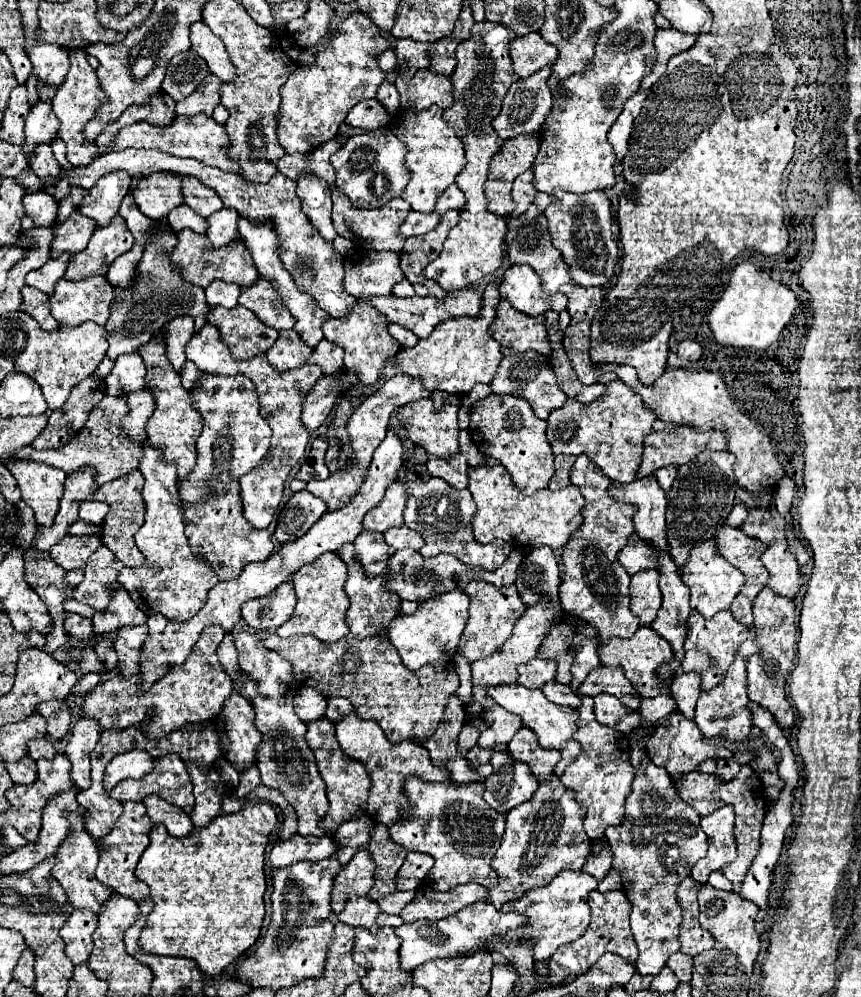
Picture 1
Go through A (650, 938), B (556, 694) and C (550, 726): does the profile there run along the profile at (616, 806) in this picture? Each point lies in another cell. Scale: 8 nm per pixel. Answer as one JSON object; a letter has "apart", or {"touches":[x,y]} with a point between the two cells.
{"A":{"touches":[630,787]},"B":{"touches":[579,703]},"C":{"touches":[576,741]}}

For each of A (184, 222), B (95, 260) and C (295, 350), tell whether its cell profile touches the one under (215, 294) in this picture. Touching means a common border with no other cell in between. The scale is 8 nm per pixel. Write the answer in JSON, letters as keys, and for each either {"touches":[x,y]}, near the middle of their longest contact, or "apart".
{"A":"apart","B":"apart","C":"apart"}

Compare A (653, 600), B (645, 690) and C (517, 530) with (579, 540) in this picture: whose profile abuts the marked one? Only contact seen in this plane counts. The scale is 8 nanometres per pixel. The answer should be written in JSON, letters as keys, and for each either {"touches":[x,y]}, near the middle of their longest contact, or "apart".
{"A":{"touches":[629,602]},"B":{"touches":[618,636]},"C":{"touches":[581,513]}}

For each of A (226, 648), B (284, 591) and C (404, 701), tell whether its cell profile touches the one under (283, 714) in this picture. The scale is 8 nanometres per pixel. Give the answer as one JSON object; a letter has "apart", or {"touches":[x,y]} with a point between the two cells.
{"A":{"touches":[236,652]},"B":{"touches":[252,630]},"C":{"touches":[281,656]}}

